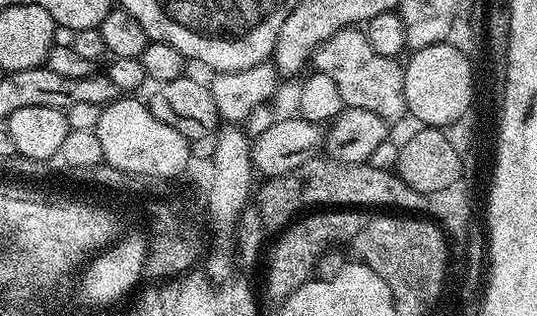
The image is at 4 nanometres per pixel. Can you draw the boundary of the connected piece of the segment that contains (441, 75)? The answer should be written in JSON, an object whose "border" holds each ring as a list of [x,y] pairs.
{"border":[[[453,43],[422,47],[404,65],[404,103],[424,127],[447,127],[471,110],[473,85],[468,56]]]}

